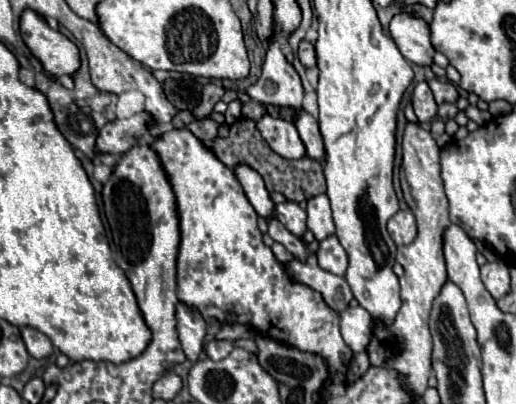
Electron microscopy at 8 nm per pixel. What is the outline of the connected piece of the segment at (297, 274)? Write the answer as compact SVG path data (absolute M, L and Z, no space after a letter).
M309 254L305 260L293 258L285 266L287 266L289 276L295 282L307 284L313 290L321 292L325 302L327 302L327 306L333 308L337 314L341 314L347 308L347 304L353 300L353 294L351 294L351 288L349 288L347 280L337 276L337 274L331 274L331 272L325 272L323 268L319 268L315 254Z

